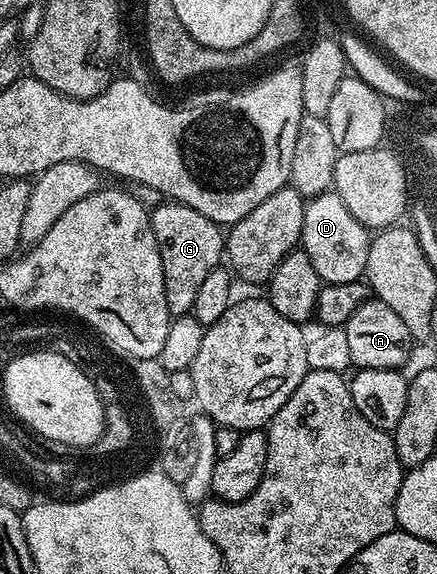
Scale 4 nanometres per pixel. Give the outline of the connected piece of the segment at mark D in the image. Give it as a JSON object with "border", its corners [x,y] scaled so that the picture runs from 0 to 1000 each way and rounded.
{"border":[[[769,333],[741,334],[700,354],[684,432],[712,449],[712,463],[721,463],[721,477],[730,477],[737,491],[792,495],[826,488],[840,463],[847,416],[847,399],[833,397],[822,380],[785,359],[785,345],[776,345]]]}

